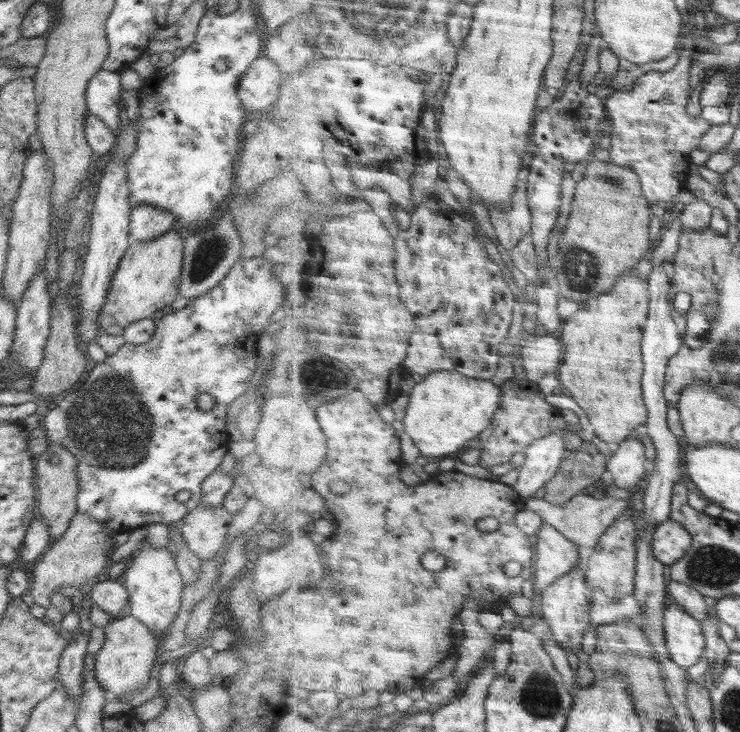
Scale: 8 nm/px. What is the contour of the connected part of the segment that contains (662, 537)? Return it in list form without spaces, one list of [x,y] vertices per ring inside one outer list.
[[[670,517],[657,526],[654,550],[661,561],[673,566],[688,554],[694,542],[695,536],[687,526],[682,521]]]

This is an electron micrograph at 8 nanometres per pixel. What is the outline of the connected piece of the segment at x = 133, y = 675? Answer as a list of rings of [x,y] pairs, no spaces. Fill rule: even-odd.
[[[130,614],[121,619],[112,618],[108,621],[104,627],[104,634],[104,644],[95,654],[93,673],[96,680],[107,690],[110,698],[123,696],[124,700],[131,700],[132,696],[139,694],[150,682],[150,670],[161,651],[160,639]]]

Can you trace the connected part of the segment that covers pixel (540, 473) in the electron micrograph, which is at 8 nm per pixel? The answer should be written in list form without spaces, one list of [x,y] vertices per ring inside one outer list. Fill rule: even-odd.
[[[560,431],[540,439],[527,451],[526,464],[521,468],[513,489],[517,496],[529,500],[539,496],[558,474],[565,461],[566,433]]]

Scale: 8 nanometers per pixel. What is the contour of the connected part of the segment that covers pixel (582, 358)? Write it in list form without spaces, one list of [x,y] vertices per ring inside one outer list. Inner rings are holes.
[[[638,272],[626,274],[614,288],[614,294],[592,298],[586,306],[565,321],[561,339],[565,350],[563,364],[559,374],[564,388],[571,391],[573,398],[582,407],[597,436],[607,444],[622,444],[636,434],[638,426],[649,421],[647,400],[642,388],[642,376],[645,375],[645,357],[643,342],[646,326],[651,315],[651,284],[644,280]]]

